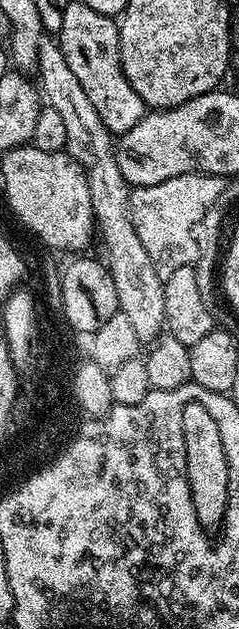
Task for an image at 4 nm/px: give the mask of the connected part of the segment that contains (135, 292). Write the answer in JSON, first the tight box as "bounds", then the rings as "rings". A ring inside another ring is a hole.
{"bounds":[35,34,165,343],"rings":[[[49,34],[42,35],[39,42],[35,83],[44,107],[56,110],[61,115],[67,133],[65,151],[72,160],[79,162],[88,178],[94,223],[100,239],[101,236],[103,238],[107,254],[105,264],[119,296],[118,311],[126,315],[141,343],[154,343],[165,330],[164,281],[156,274],[151,256],[147,254],[132,223],[129,214],[131,188],[119,170],[113,134],[103,125],[79,79],[75,78],[75,70],[66,49],[64,52]]]}

